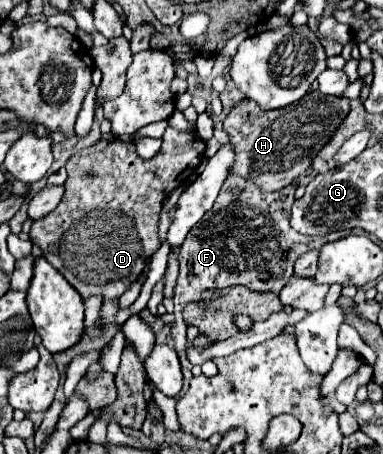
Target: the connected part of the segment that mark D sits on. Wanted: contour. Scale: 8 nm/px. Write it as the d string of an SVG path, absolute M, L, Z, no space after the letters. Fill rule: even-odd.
M167 127L163 145L153 159L141 159L131 143L125 145L117 145L117 141L97 141L93 147L75 153L65 165L69 177L59 207L43 219L33 221L29 231L31 241L43 249L45 259L79 291L83 299L89 295L105 295L105 301L121 297L131 283L139 279L145 259L159 249L157 225L165 197L179 185L187 183L207 149L197 131L177 131L173 127Z

